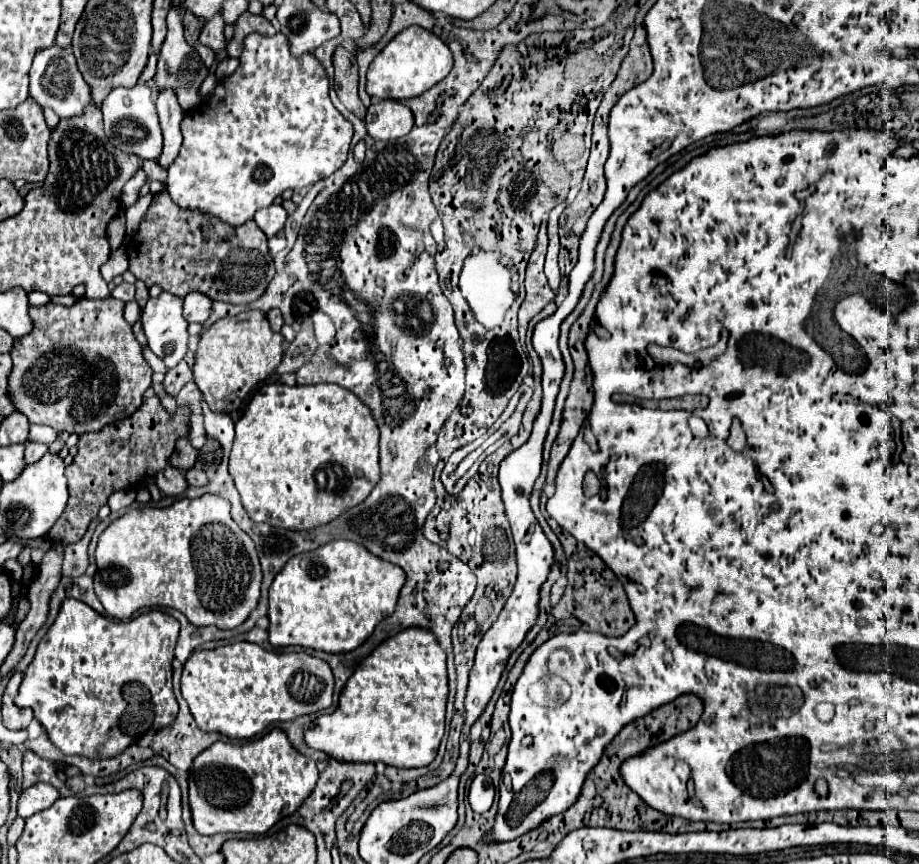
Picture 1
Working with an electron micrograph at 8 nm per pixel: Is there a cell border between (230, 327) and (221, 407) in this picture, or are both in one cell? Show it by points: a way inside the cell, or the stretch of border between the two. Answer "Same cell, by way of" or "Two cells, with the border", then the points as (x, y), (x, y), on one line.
Same cell, by way of (237, 352), (234, 368), (231, 388)

